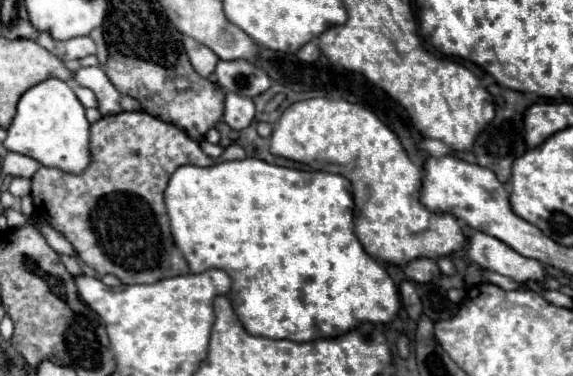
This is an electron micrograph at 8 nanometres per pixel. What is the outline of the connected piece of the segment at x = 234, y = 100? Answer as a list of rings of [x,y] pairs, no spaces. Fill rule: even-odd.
[[[226,93],[224,99],[224,121],[232,129],[244,129],[254,119],[254,103],[252,99],[242,99],[242,95]]]

